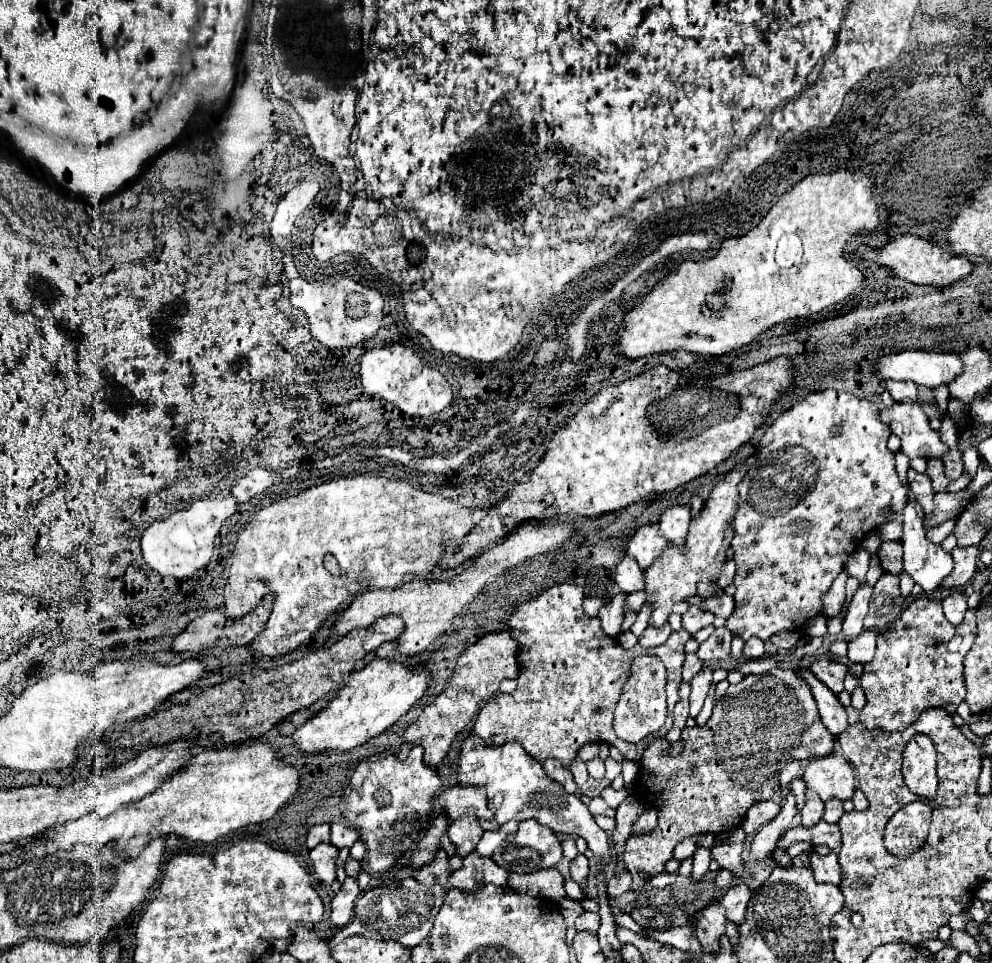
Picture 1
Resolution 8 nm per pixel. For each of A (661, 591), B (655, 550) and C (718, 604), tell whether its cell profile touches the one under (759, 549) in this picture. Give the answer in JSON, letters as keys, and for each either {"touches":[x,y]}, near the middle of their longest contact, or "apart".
{"A":{"touches":[738,504]},"B":"apart","C":{"touches":[733,608]}}

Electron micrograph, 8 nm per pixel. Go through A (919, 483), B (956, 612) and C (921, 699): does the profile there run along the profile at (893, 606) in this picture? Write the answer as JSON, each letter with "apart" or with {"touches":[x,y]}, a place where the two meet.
{"A":"apart","B":"apart","C":{"touches":[897,617]}}

